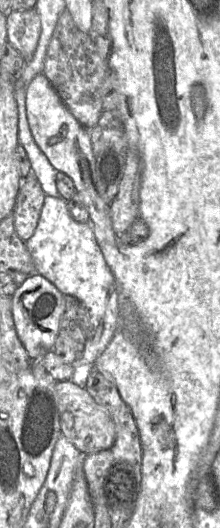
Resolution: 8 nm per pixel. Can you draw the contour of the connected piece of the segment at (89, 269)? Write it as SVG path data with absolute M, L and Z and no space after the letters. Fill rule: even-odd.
M46 195L35 232L25 243L35 273L45 277L64 295L77 298L88 309L93 335L87 339L78 359L79 363L93 365L115 333L120 328L128 328L130 311L120 307L115 277L103 257L91 225L75 221L67 209L67 201Z

